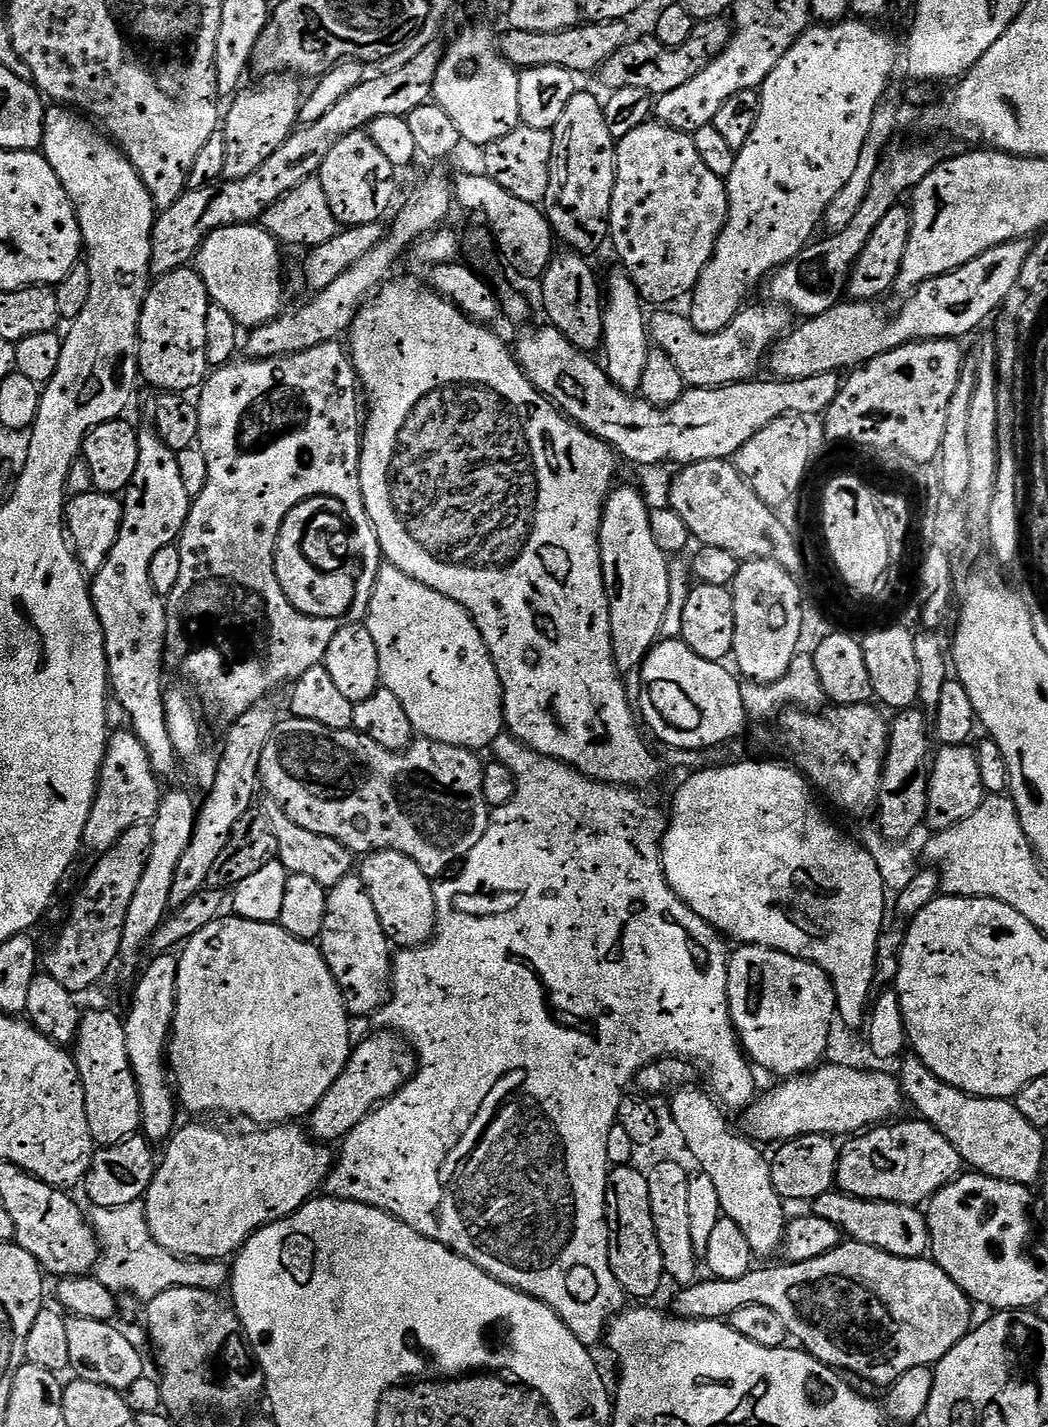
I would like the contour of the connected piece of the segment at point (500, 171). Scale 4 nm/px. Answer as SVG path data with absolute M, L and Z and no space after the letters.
M523 126L516 128L506 138L483 145L484 167L482 172L515 198L537 206L543 205L546 186L550 186L552 161L552 134L549 130L534 130Z

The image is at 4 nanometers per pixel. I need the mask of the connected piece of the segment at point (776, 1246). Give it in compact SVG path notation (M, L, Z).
M689 1086L671 1097L672 1120L685 1146L700 1163L697 1164L699 1171L714 1178L714 1186L722 1202L722 1213L742 1226L742 1234L746 1234L746 1240L750 1242L752 1256L772 1256L775 1252L777 1255L784 1246L784 1232L788 1229L789 1217L784 1216L785 1201L780 1199L778 1190L772 1184L769 1157L760 1153L759 1143L732 1129L731 1122L724 1117L725 1109L707 1091L695 1092L694 1089Z

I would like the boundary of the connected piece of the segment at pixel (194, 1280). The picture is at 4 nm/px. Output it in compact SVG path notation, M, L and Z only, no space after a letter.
M141 1201L113 1208L93 1207L90 1212L92 1228L100 1240L100 1260L94 1275L102 1286L117 1294L131 1294L137 1301L147 1302L158 1298L166 1290L197 1288L207 1292L223 1289L230 1280L230 1268L223 1260L193 1260L175 1256L154 1240L146 1220L146 1210Z

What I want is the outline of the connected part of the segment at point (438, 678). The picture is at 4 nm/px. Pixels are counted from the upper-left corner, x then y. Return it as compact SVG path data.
M384 562L380 565L374 594L370 598L366 623L370 638L374 638L374 646L378 646L381 685L388 688L390 694L396 695L398 702L402 702L406 716L412 723L413 733L426 740L473 750L488 748L493 743L492 752L496 755L493 757L507 766L510 774L514 774L516 793L510 802L506 802L506 806L491 809L486 834L463 861L464 869L453 880L444 878L435 885L436 930L431 940L416 948L405 948L395 953L390 995L380 1011L375 1013L374 1020L380 1023L377 1025L381 1029L395 1032L411 1044L418 1061L416 1074L394 1096L362 1118L362 1122L358 1122L358 1126L354 1126L354 1130L344 1137L344 1149L335 1157L323 1191L339 1200L362 1202L389 1212L391 1216L410 1225L418 1234L476 1264L494 1279L533 1296L535 1300L541 1300L559 1314L578 1342L595 1346L599 1340L601 1343L605 1339L609 1321L626 1304L622 1286L618 1286L618 1278L614 1278L614 1270L610 1270L606 1214L606 1186L610 1171L606 1158L606 1137L617 1124L618 1106L627 1089L624 1087L631 1085L636 1075L650 1062L663 1060L665 1056L678 1056L694 1062L701 1060L708 1067L708 1074L712 1078L711 1091L725 1109L746 1109L758 1095L757 1073L742 1051L728 1005L730 948L727 948L729 945L725 937L698 918L698 914L694 914L694 910L690 910L690 906L686 906L686 902L682 902L677 892L668 885L660 857L666 816L640 793L643 791L632 786L592 780L569 764L527 748L511 734L500 736L500 731L503 733L506 728L500 675L475 620L462 605L446 598L446 594L438 594L438 590L430 590L430 586L422 586L422 582L410 578L410 574L402 574L402 570Z

